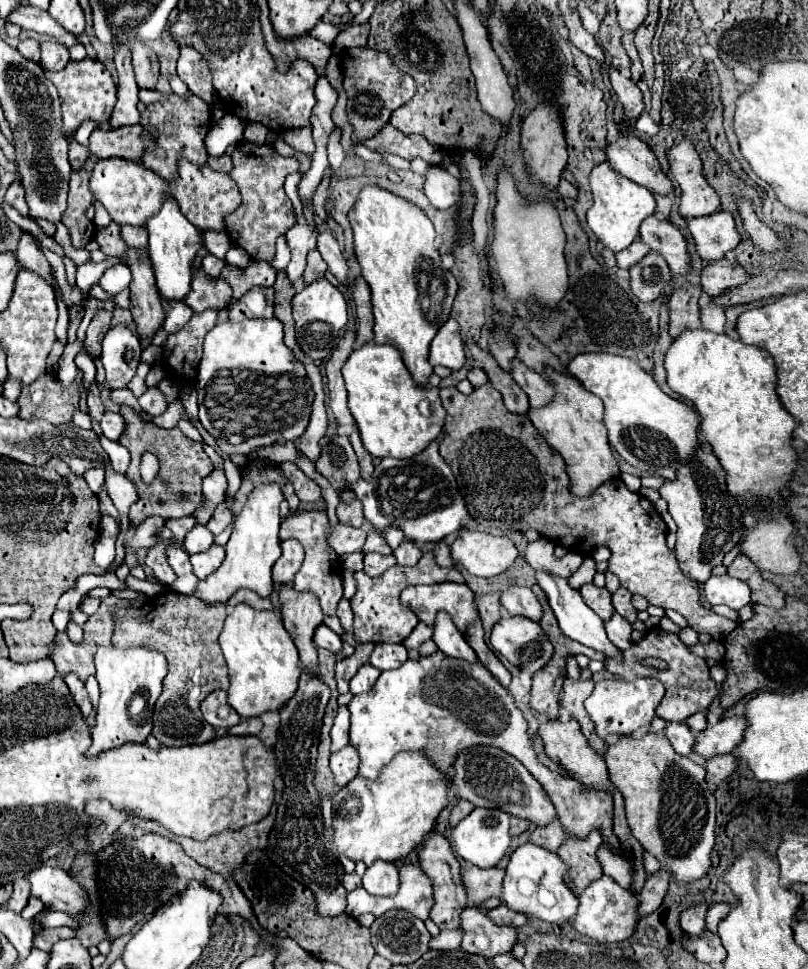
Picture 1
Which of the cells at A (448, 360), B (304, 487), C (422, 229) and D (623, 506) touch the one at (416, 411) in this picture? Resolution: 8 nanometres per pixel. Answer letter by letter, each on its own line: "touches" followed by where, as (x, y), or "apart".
A: apart
B: apart
C: touches (403, 363)
D: touches (443, 408)

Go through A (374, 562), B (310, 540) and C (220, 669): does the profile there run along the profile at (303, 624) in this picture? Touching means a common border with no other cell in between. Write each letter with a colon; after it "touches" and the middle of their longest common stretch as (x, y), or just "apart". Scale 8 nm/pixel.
A: apart
B: touches (310, 594)
C: apart

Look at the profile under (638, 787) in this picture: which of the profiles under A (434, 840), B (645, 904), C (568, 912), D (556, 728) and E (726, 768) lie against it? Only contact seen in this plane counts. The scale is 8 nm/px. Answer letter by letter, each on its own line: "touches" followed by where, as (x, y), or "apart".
A: apart
B: touches (668, 872)
C: apart
D: touches (607, 773)
E: touches (705, 780)

